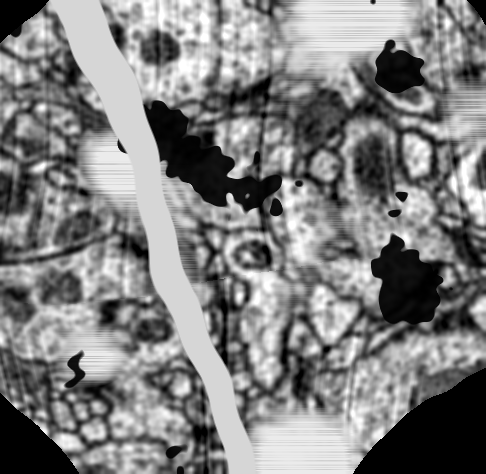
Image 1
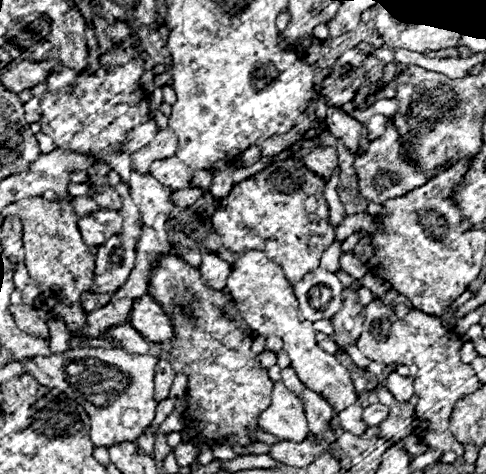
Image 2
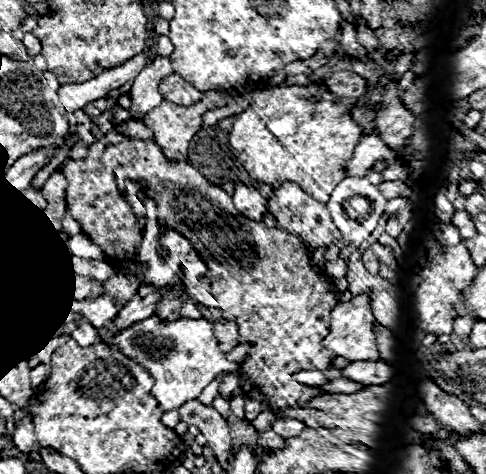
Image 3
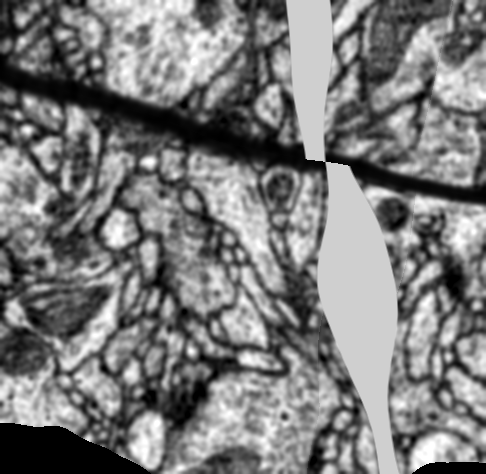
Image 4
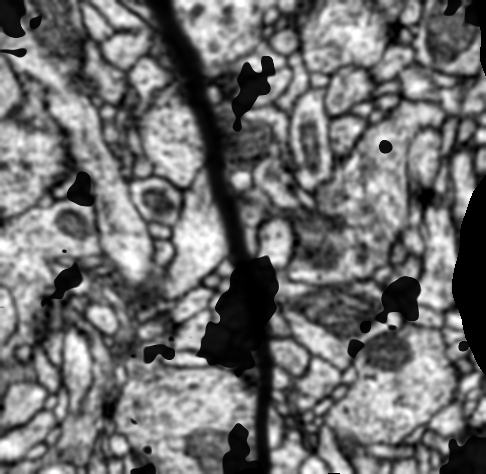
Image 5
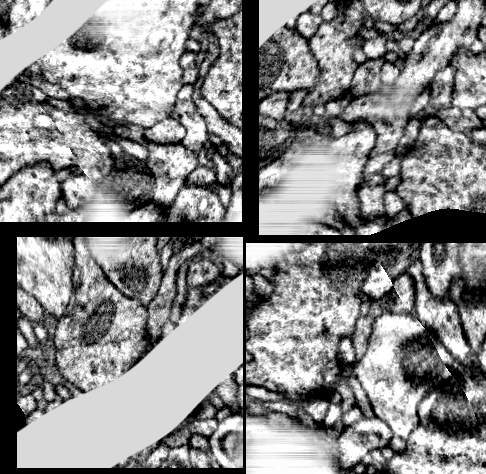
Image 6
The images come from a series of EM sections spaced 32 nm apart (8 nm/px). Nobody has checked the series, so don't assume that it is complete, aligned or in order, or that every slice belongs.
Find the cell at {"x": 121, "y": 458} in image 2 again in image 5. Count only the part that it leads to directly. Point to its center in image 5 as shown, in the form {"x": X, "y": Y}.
{"x": 322, "y": 377}

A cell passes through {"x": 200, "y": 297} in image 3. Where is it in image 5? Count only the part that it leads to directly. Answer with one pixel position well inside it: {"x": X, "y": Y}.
{"x": 276, "y": 237}

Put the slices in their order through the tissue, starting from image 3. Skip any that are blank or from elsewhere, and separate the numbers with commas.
3, 6, 1, 2, 4, 5

